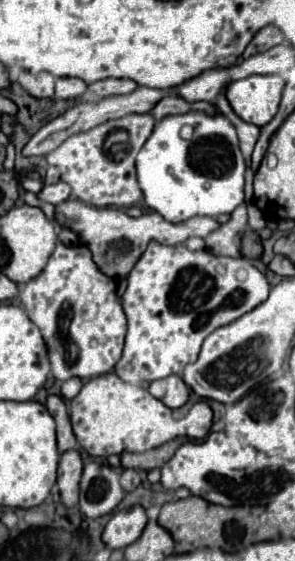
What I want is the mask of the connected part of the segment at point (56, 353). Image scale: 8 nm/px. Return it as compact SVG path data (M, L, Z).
M58 241L42 273L20 289L20 299L32 323L42 331L54 379L88 379L114 369L124 349L128 321L118 295L118 279L102 273L84 243L64 245Z

